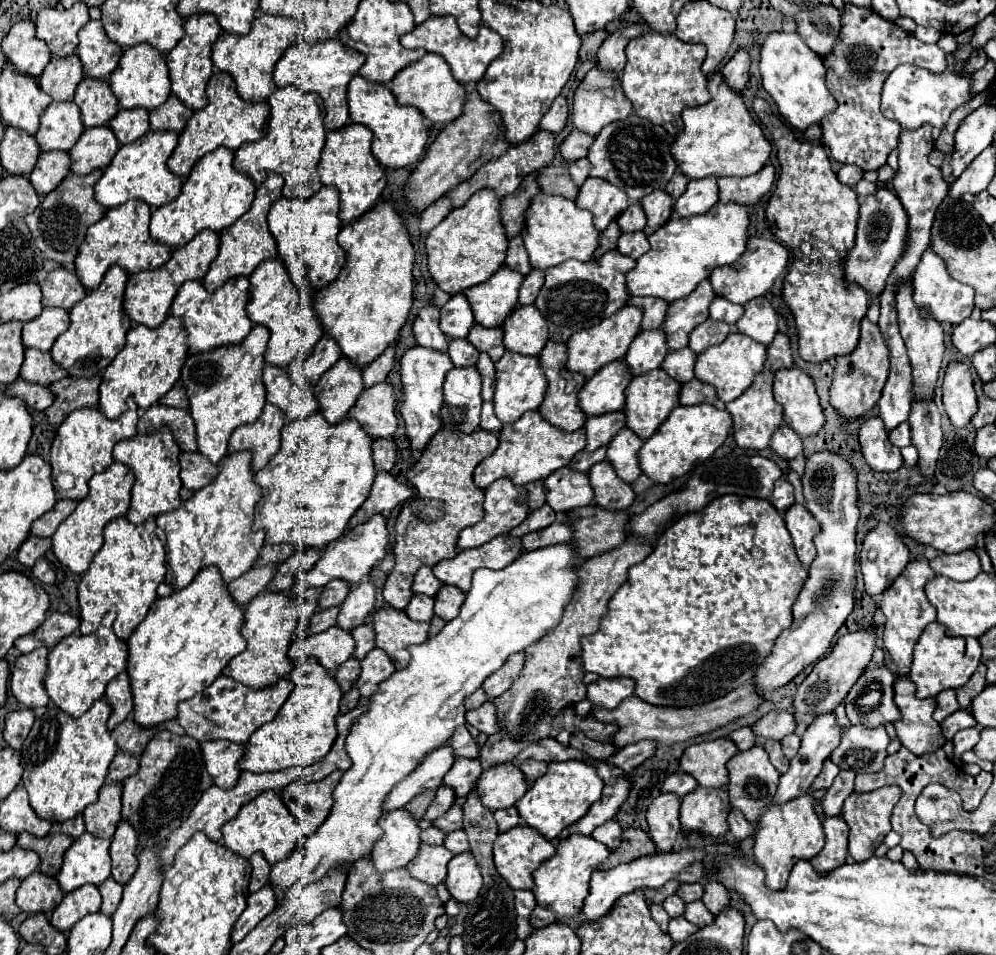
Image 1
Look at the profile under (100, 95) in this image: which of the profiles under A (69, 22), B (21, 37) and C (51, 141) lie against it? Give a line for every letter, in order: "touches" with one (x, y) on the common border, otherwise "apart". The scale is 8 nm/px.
A: apart
B: apart
C: touches (80, 113)

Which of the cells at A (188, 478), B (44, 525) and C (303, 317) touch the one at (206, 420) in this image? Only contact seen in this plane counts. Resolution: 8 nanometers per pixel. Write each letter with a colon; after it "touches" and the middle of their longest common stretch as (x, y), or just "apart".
A: touches (207, 458)
B: apart
C: touches (269, 339)

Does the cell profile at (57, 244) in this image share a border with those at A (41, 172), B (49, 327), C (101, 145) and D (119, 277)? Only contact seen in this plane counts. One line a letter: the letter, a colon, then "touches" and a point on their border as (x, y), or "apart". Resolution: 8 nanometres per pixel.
A: touches (55, 187)
B: apart
C: touches (87, 173)
D: apart

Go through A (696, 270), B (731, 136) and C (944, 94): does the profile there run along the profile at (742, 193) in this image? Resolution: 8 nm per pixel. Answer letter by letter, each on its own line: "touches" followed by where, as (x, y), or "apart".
A: touches (733, 203)
B: touches (743, 176)
C: apart

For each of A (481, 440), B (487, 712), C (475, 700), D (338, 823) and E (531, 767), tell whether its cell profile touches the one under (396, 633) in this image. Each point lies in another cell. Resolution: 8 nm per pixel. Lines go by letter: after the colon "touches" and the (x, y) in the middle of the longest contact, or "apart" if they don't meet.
A: touches (395, 608)
B: apart
C: apart
D: touches (409, 654)
E: apart

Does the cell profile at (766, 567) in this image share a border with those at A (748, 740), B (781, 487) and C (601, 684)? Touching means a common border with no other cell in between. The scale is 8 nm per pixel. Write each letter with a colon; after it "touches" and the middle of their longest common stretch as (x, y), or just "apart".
A: apart
B: touches (775, 507)
C: touches (622, 676)

